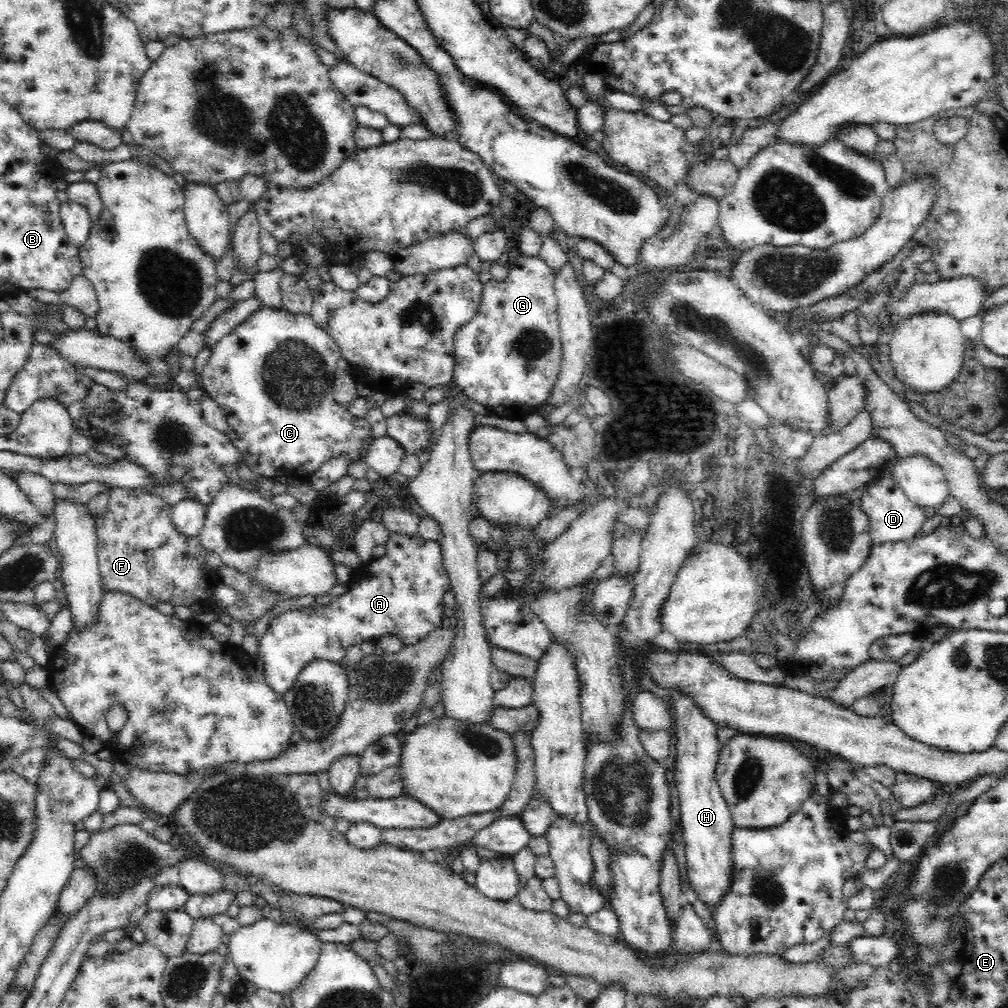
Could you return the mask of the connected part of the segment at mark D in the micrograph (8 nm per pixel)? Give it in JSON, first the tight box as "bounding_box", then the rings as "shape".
{"bounding_box":[860,473,924,544],"shape":[[[891,473],[881,475],[867,485],[860,499],[863,511],[871,522],[873,544],[880,542],[898,542],[914,538],[924,524],[924,509],[908,500],[906,493],[892,480]]]}

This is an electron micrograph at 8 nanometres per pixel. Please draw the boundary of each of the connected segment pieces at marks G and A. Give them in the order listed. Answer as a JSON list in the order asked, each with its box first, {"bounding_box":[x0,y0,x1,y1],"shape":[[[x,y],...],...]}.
[{"bounding_box":[451,255,563,420],"shape":[[[539,255],[518,256],[503,281],[490,279],[483,284],[483,296],[476,316],[455,332],[453,347],[456,366],[451,385],[456,384],[463,394],[482,404],[491,414],[522,420],[546,403],[552,390],[556,388],[563,357],[555,297],[555,274],[546,262]]]},{"bounding_box":[255,533,451,695],"shape":[[[392,533],[385,542],[386,552],[379,559],[372,558],[356,571],[348,584],[347,592],[332,598],[328,605],[316,605],[310,608],[288,610],[270,620],[268,630],[258,640],[258,653],[255,658],[264,663],[263,674],[267,683],[278,694],[284,695],[292,688],[299,672],[310,662],[326,660],[338,664],[344,663],[346,650],[350,646],[361,646],[364,641],[376,643],[384,634],[397,636],[406,646],[416,646],[427,634],[440,629],[444,618],[444,592],[451,590],[448,572],[443,567],[443,553],[440,543],[417,537],[408,537]]]}]

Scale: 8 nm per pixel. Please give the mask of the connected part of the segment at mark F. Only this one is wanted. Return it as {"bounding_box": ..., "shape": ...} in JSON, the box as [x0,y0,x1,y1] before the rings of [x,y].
{"bounding_box":[95,487,209,609],"shape":[[[113,487],[108,493],[106,512],[95,516],[95,520],[102,520],[97,559],[103,592],[120,592],[150,607],[157,607],[161,602],[193,609],[202,606],[206,600],[203,583],[209,569],[206,566],[205,550],[200,548],[198,537],[188,538],[174,529],[170,519],[171,505],[160,495],[137,489],[138,496],[132,496],[130,489],[120,487]]]}

